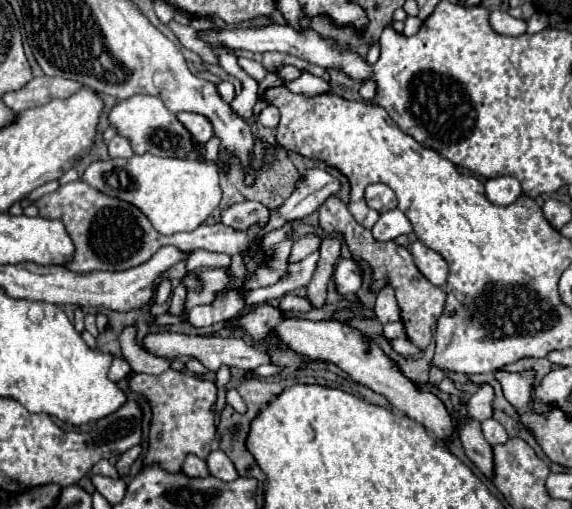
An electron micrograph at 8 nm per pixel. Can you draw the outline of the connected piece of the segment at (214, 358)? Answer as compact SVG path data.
M156 332L148 334L144 338L146 348L162 358L176 358L176 356L192 356L200 360L208 370L218 370L222 364L230 368L242 368L242 370L254 370L262 364L270 364L270 356L266 352L260 352L246 344L242 338L222 338L222 336L186 336L186 334L174 334L174 332Z

